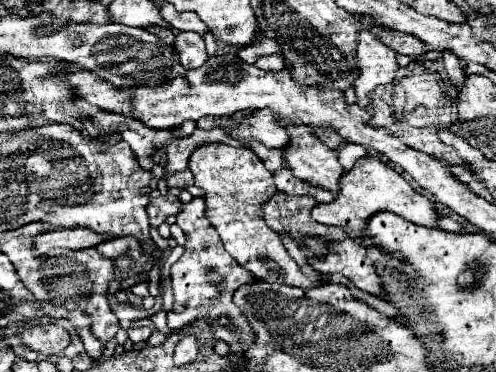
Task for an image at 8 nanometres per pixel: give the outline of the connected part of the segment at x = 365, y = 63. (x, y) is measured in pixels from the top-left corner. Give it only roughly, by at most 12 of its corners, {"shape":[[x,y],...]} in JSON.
{"shape":[[363,28],[357,46],[361,74],[357,106],[371,108],[375,88],[395,80],[397,54]]}

